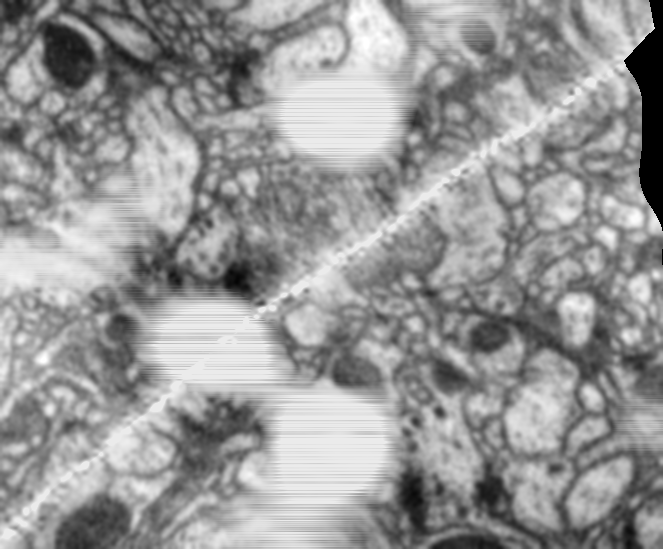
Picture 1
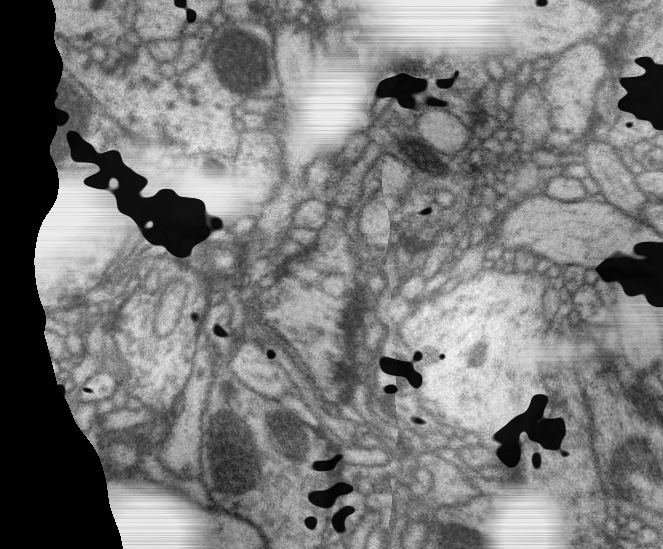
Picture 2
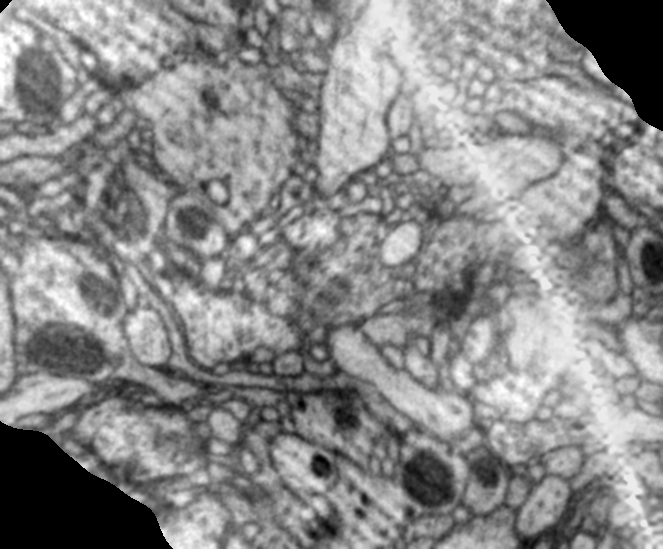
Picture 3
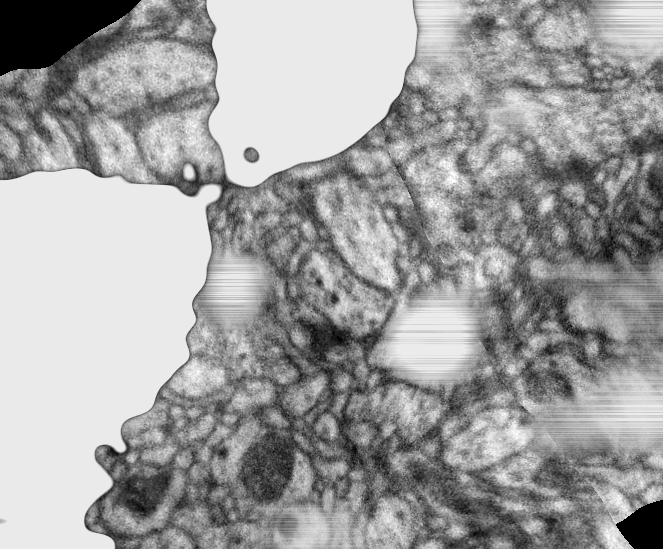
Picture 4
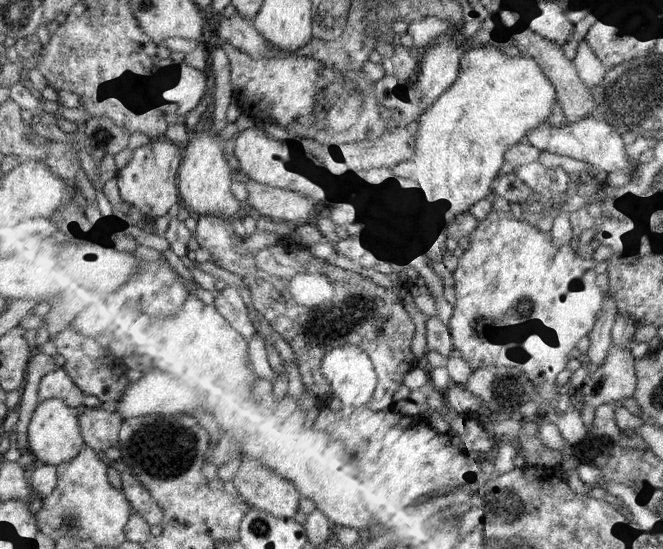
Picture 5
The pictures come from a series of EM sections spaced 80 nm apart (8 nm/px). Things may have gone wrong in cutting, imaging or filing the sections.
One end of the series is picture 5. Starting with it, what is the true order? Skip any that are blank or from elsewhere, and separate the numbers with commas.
5, 2, 3, 1, 4

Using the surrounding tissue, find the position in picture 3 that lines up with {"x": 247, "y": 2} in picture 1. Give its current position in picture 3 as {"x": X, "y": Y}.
{"x": 523, "y": 78}

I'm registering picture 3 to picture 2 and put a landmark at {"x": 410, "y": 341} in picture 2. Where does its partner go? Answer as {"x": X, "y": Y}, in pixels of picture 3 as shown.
{"x": 222, "y": 220}

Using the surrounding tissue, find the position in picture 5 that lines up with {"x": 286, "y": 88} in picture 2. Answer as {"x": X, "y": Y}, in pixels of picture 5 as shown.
{"x": 210, "y": 418}

